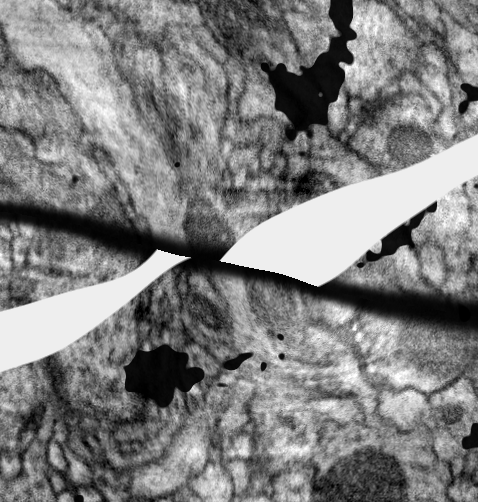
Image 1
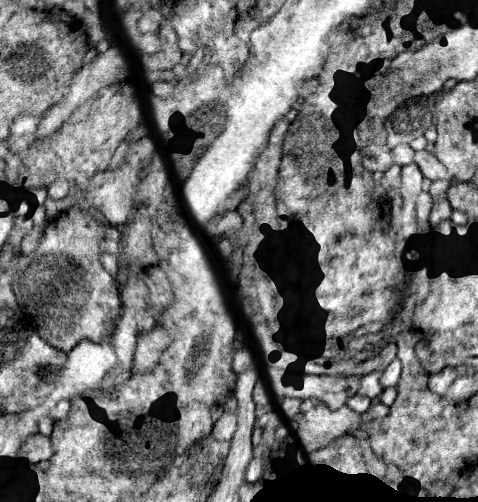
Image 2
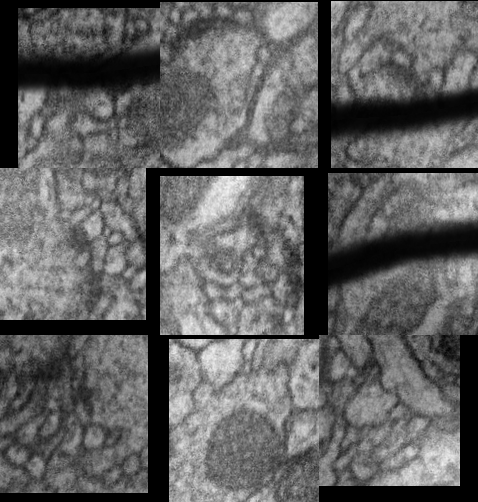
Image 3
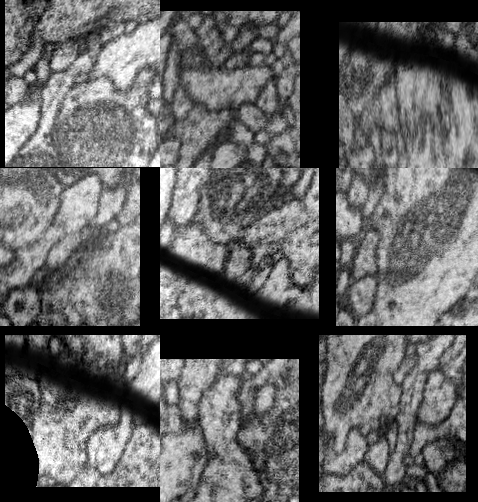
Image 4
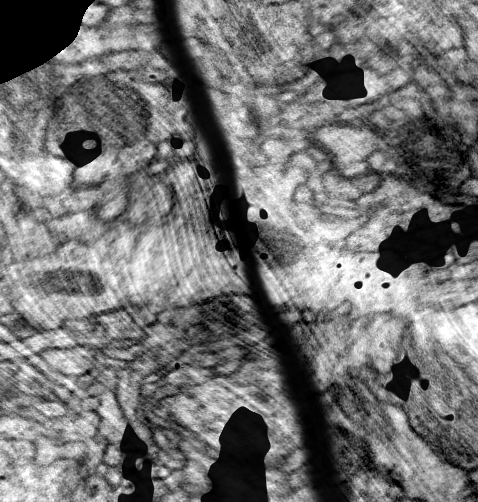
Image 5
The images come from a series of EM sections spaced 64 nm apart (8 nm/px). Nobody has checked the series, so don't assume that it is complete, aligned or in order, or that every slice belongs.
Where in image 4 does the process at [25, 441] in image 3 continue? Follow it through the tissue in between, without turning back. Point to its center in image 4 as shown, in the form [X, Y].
[267, 101]

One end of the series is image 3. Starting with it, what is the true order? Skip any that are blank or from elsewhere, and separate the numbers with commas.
3, 1, 2, 5, 4

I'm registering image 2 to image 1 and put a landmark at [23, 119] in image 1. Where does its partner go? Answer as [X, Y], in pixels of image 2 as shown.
[376, 51]

